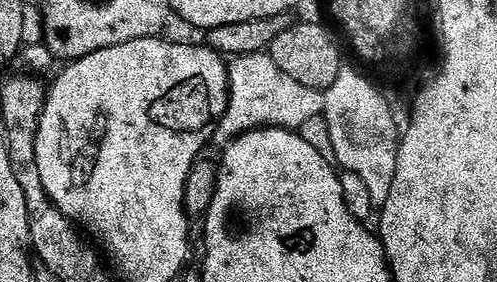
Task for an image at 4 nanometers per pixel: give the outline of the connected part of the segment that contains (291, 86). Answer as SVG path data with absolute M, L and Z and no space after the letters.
M268 53L259 55L241 55L228 63L228 108L214 128L214 143L223 149L238 135L246 131L254 131L262 127L282 127L299 129L310 117L318 117L324 113L324 96L319 91L307 88L299 81L294 81L284 73L272 60Z

